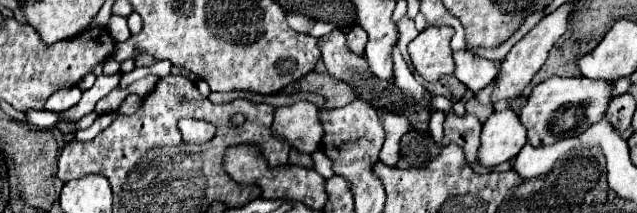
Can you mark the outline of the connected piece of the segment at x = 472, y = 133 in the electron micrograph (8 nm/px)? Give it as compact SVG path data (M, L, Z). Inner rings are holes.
M454 111L446 113L446 121L444 121L444 139L446 143L456 143L458 147L462 147L466 161L470 165L476 163L476 151L480 147L480 131L482 131L482 123L474 117L474 115L456 115Z

